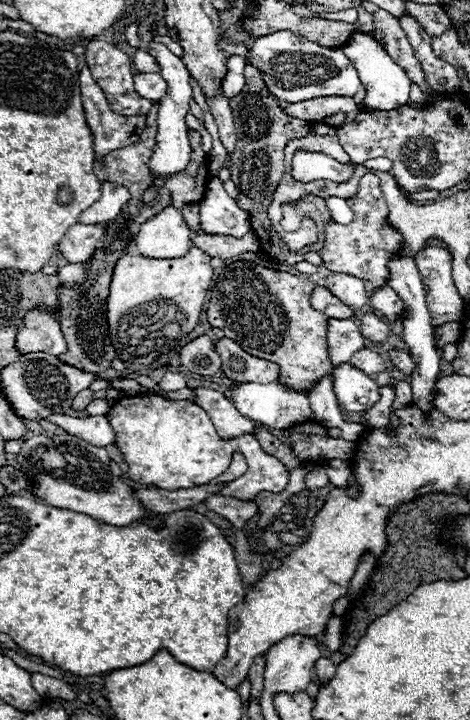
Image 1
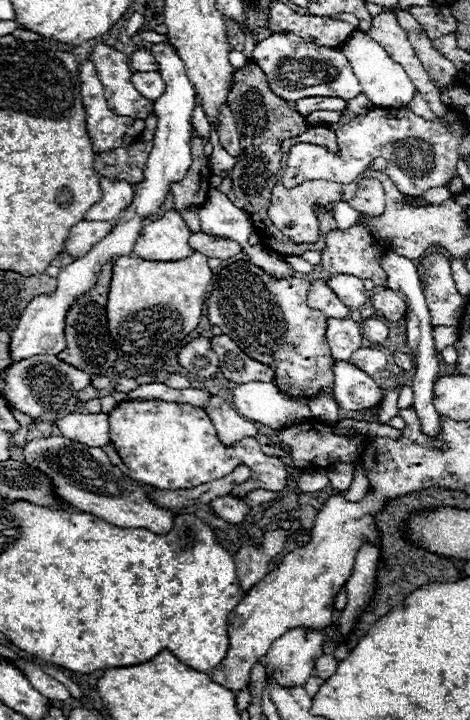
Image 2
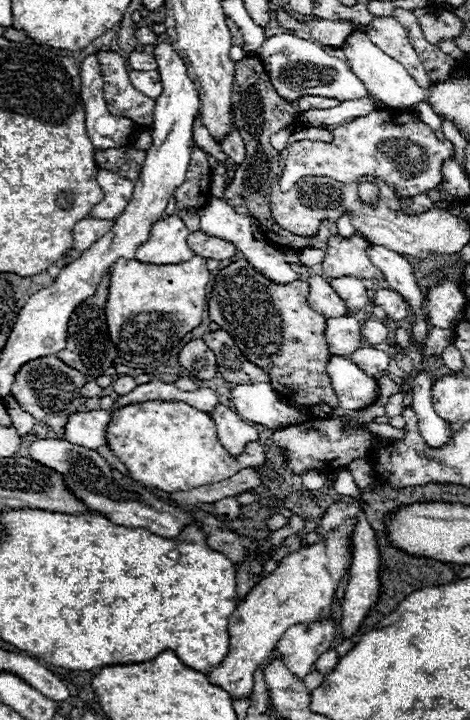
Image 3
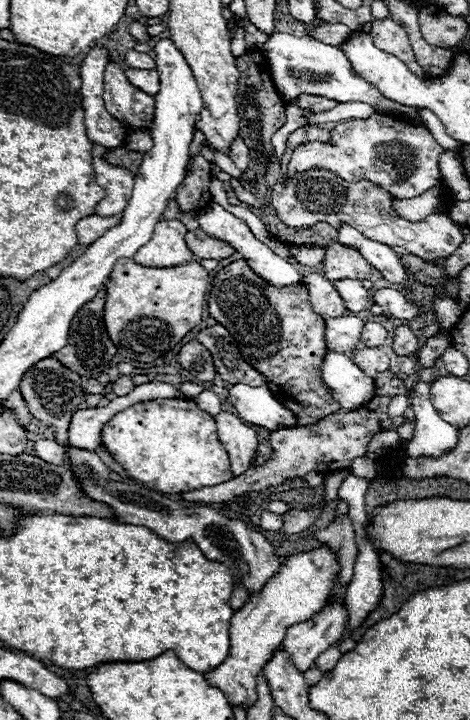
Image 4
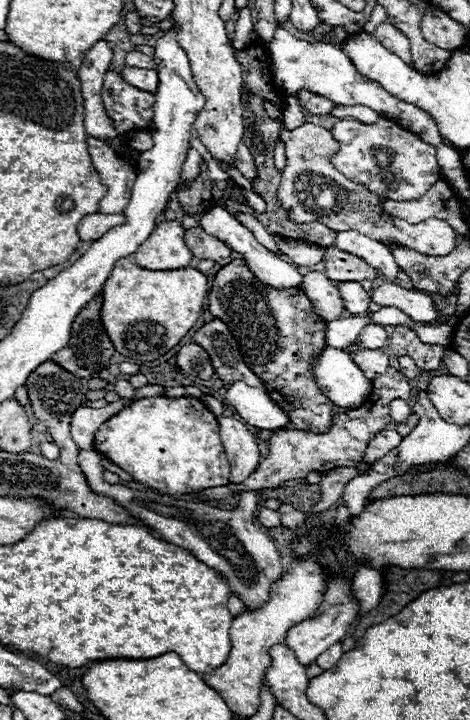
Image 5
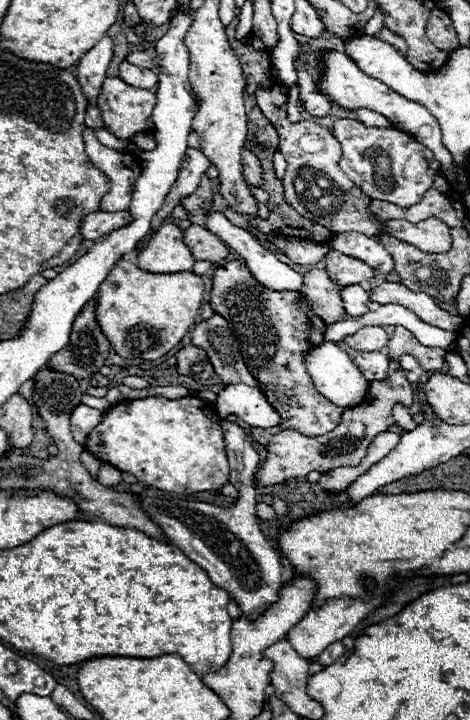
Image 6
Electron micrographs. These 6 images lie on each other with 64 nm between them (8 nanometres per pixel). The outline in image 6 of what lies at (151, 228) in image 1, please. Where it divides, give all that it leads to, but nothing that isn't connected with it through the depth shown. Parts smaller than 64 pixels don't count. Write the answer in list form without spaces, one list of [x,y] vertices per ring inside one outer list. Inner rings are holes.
[[[168,222],[138,254],[136,266],[152,274],[178,274],[190,270],[194,262],[194,256],[182,240],[182,230]]]

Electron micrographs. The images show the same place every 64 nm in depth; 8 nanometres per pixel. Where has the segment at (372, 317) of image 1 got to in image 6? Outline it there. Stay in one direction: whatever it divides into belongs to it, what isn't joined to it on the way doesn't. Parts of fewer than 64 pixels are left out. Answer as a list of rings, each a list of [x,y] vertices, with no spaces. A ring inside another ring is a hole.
[[[364,326],[356,334],[342,340],[346,348],[352,350],[382,350],[388,344],[388,334],[380,326]]]

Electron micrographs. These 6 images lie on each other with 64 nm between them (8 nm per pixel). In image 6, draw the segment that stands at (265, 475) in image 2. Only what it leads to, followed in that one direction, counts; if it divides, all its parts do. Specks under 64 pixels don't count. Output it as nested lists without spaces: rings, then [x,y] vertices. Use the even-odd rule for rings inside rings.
[[[200,398],[122,400],[88,434],[84,448],[102,462],[164,492],[220,490],[228,482],[222,422],[214,404]]]

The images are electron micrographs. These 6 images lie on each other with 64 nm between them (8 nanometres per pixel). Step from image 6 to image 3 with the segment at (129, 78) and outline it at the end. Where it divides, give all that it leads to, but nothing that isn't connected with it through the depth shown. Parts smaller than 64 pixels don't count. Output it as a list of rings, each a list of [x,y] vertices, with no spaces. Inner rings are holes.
[[[132,70],[130,74],[130,82],[134,84],[134,88],[150,98],[158,98],[158,94],[162,94],[162,82],[160,82],[160,74],[156,70],[150,72],[138,72]]]

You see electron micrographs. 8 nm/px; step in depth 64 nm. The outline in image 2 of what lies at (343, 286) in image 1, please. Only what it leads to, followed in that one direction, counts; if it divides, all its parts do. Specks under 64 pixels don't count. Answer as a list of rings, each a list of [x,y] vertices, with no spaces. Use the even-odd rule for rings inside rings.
[[[338,274],[338,276],[328,278],[328,284],[332,286],[334,294],[338,294],[338,298],[342,298],[342,302],[346,302],[346,306],[350,308],[362,308],[368,300],[364,284],[356,276]]]

